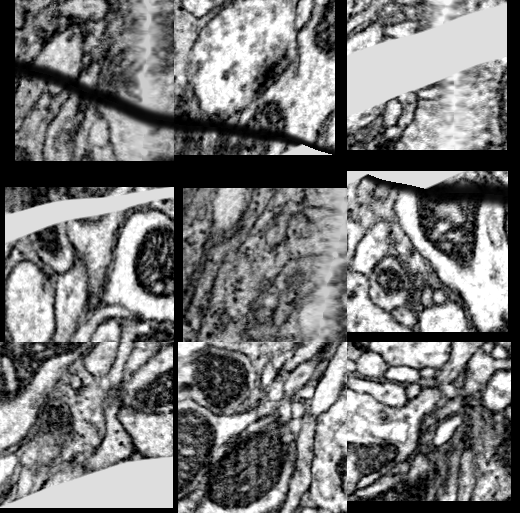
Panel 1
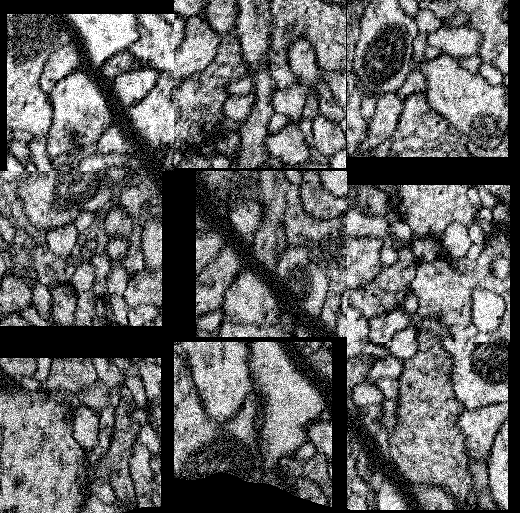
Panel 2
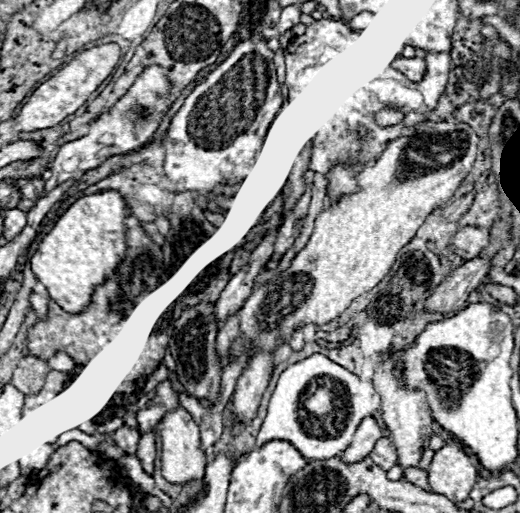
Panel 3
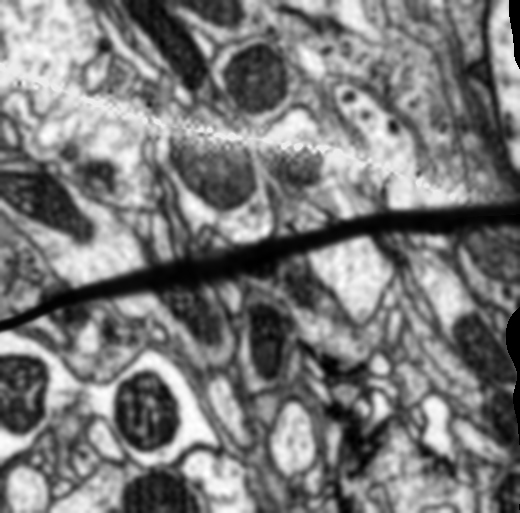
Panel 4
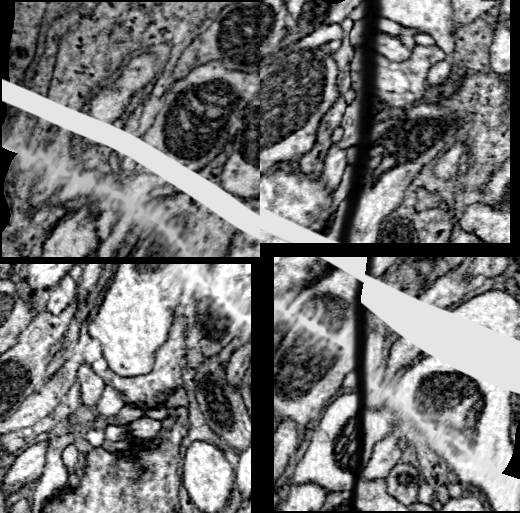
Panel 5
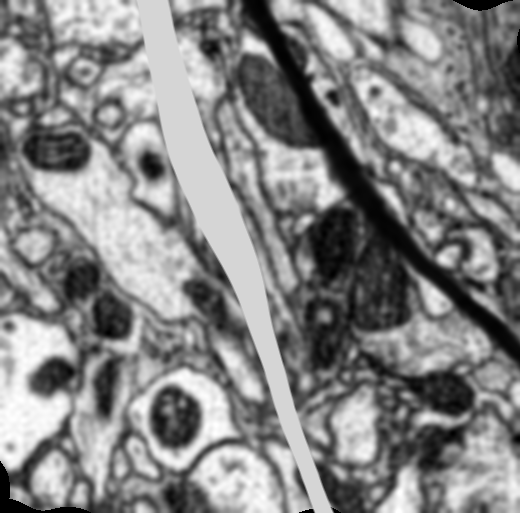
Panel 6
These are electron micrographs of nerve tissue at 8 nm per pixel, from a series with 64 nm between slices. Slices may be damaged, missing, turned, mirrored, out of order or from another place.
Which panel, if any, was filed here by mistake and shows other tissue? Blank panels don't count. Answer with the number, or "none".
2

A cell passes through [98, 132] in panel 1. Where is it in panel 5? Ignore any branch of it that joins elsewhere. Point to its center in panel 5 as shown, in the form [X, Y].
[94, 352]

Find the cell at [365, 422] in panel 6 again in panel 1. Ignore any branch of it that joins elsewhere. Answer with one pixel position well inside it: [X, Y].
[29, 311]

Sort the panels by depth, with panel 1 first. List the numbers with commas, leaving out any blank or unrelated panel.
1, 5, 4, 3, 6

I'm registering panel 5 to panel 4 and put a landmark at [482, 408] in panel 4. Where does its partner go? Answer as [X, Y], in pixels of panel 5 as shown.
[5, 446]

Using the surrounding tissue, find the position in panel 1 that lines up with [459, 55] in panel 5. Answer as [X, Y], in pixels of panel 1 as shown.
[457, 392]

